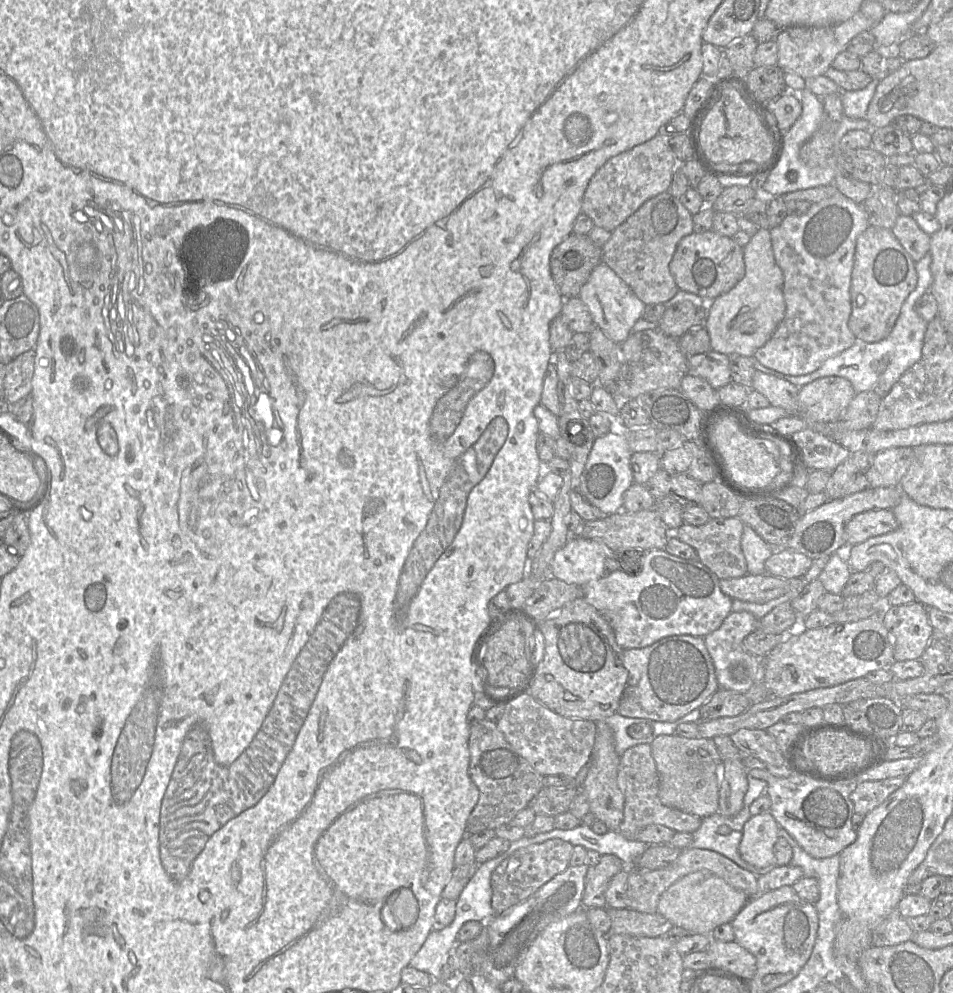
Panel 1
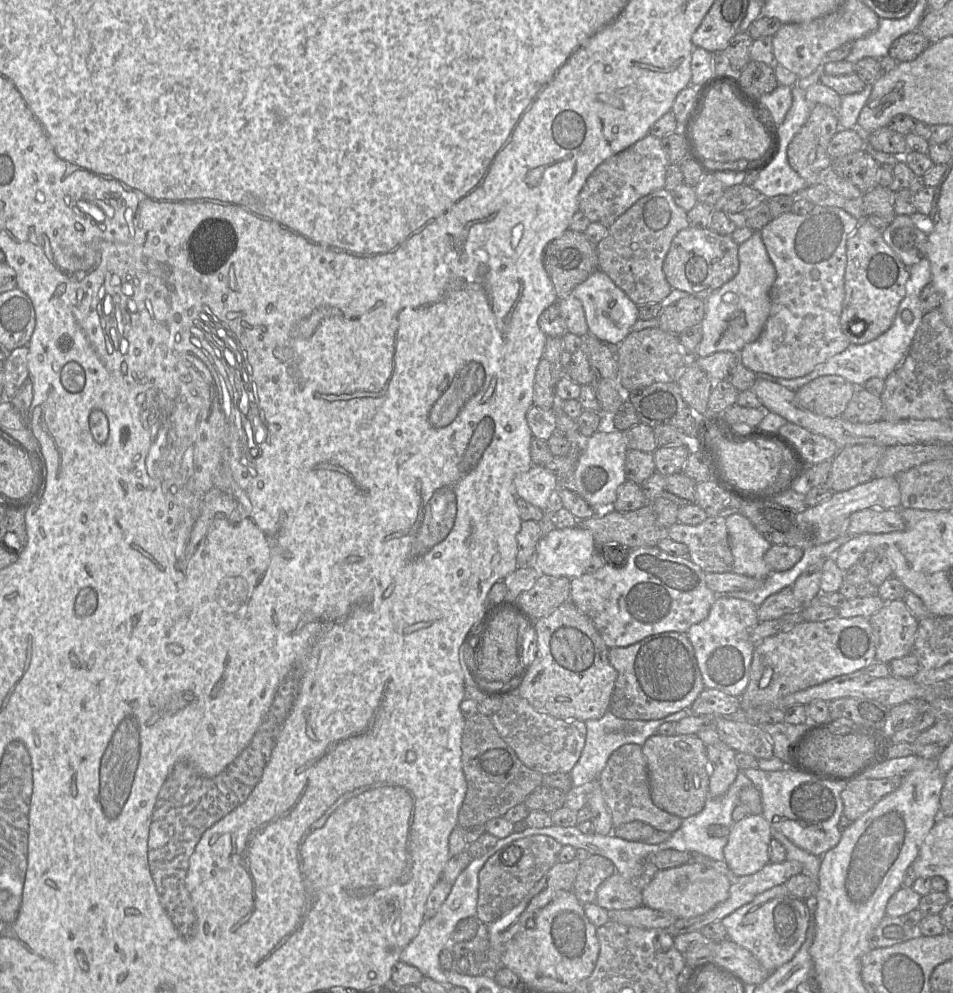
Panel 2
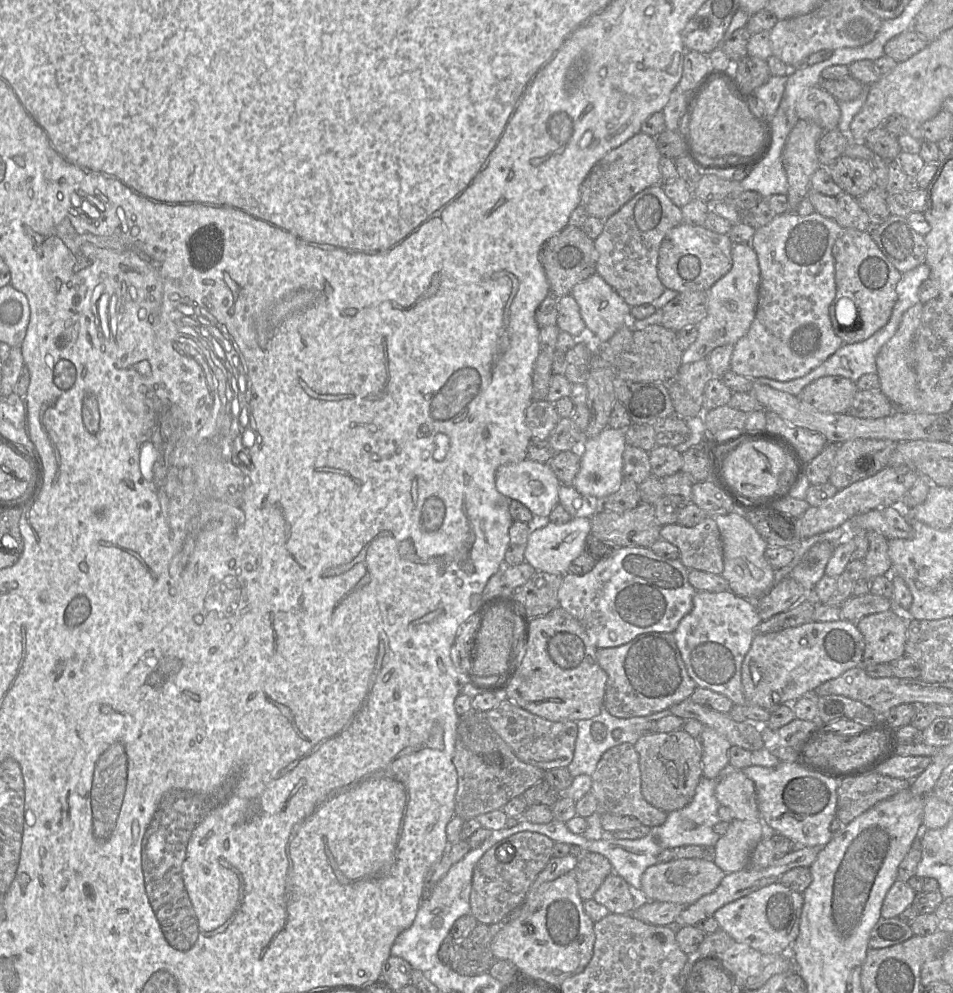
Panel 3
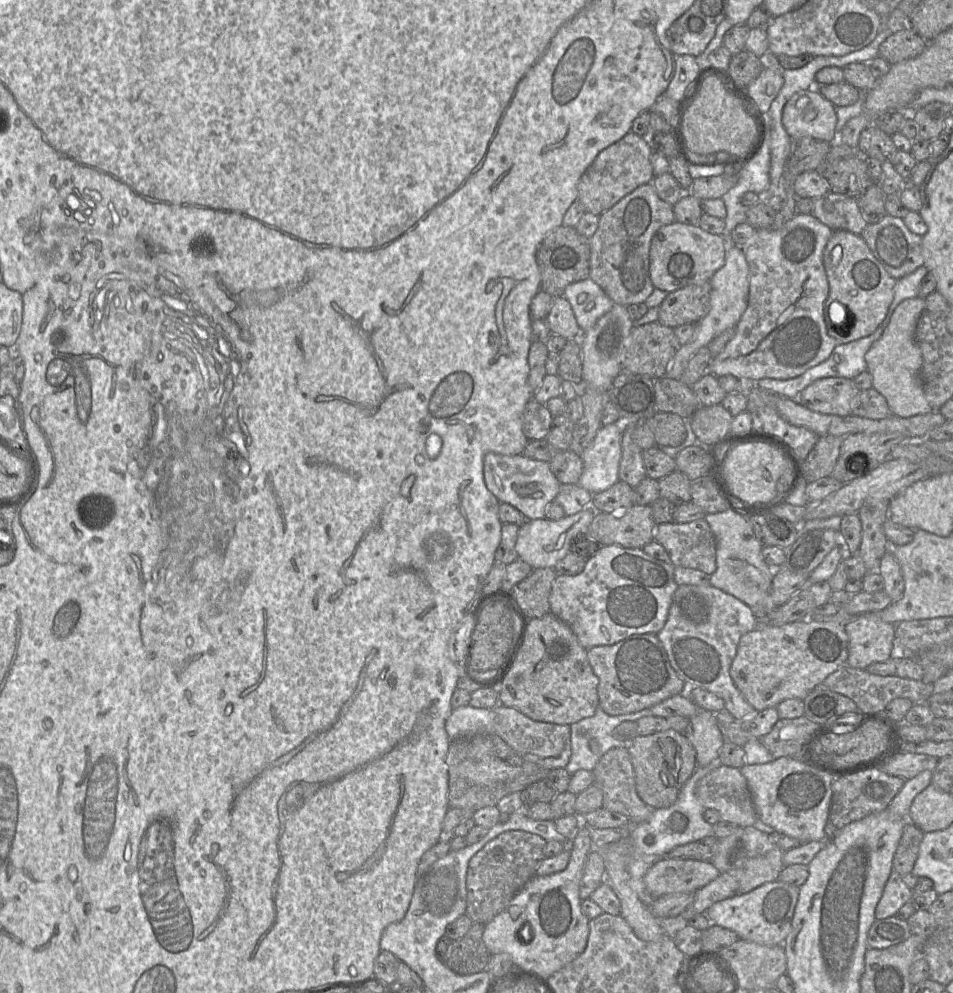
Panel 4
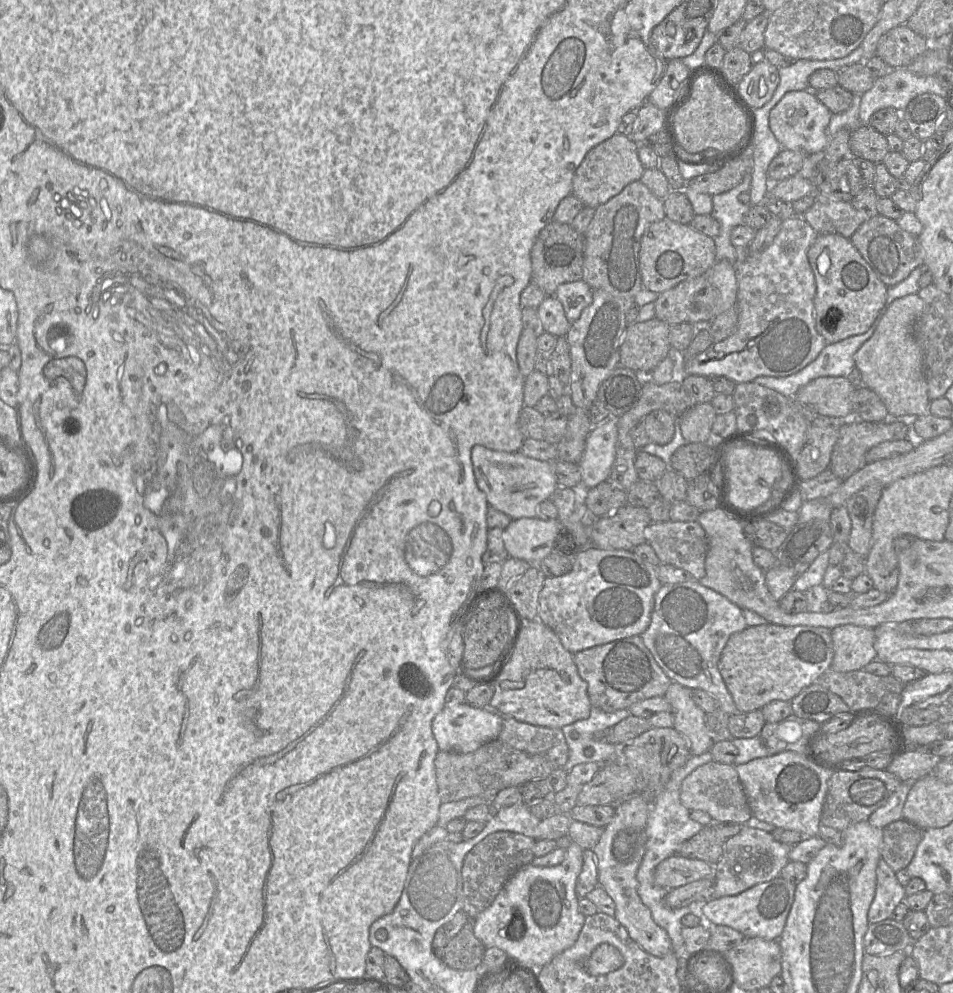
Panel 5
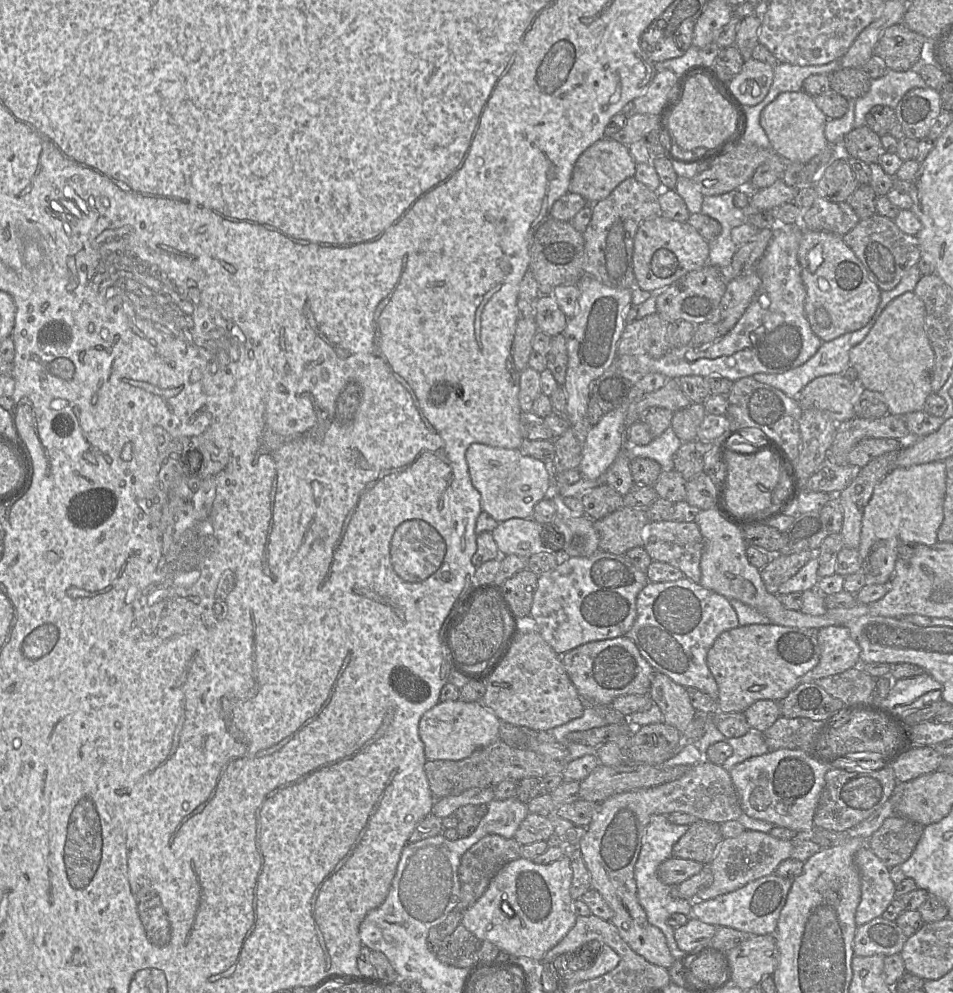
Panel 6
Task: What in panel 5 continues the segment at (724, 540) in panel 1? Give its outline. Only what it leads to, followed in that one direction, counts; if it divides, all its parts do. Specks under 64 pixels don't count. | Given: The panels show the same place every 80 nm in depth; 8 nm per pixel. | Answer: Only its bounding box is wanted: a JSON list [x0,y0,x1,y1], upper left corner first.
[645,521,708,579]

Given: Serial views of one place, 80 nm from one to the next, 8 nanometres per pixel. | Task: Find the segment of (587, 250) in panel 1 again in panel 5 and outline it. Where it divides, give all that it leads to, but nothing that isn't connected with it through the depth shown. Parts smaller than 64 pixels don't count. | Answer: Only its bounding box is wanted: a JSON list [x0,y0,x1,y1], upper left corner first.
[531,220,585,296]

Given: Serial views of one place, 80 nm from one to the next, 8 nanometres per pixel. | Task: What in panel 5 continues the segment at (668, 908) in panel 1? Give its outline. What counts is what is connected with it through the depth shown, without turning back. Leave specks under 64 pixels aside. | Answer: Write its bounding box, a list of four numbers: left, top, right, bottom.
[654,854,714,892]

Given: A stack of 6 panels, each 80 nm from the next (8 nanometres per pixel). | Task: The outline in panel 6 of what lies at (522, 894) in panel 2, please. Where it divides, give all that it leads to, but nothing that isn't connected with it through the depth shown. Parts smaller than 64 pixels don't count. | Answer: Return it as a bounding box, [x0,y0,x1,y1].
[458,834,522,909]

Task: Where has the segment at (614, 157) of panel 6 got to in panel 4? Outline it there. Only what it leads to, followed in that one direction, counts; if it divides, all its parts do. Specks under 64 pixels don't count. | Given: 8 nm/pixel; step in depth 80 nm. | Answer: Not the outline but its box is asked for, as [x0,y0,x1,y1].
[577,131,655,216]

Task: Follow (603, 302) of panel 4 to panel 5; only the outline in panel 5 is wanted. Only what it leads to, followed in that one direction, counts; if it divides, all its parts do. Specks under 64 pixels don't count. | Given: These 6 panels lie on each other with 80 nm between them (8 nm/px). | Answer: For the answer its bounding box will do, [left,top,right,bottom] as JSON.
[553,280,593,323]

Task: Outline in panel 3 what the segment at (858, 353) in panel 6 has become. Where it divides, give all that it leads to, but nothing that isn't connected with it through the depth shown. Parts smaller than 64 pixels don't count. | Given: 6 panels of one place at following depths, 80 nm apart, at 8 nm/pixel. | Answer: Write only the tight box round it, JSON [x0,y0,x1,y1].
[876,302,924,412]

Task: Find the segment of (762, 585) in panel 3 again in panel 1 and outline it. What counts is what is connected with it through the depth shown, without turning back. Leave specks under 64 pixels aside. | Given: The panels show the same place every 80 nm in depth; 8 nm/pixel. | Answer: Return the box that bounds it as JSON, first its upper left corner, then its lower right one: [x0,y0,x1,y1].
[741,525,776,575]

